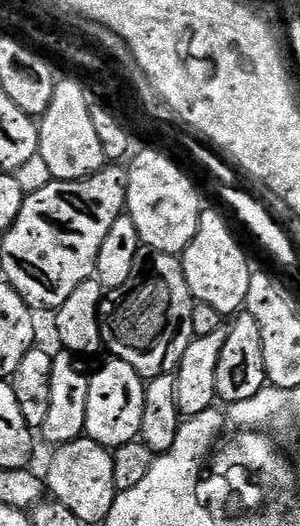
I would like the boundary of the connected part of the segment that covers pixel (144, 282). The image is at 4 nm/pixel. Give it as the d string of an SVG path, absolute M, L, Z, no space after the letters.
M142 245L125 288L102 298L101 342L112 358L127 361L146 381L176 372L195 337L191 325L194 302L180 258Z

